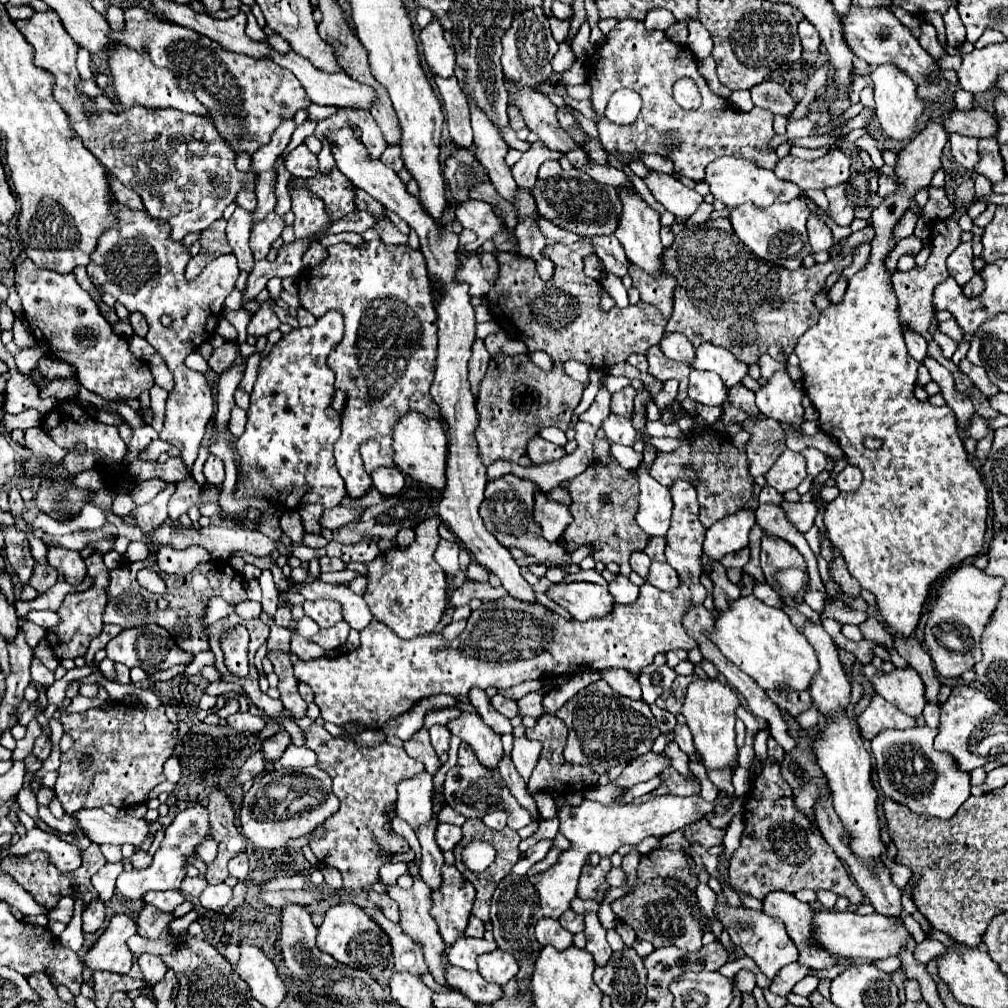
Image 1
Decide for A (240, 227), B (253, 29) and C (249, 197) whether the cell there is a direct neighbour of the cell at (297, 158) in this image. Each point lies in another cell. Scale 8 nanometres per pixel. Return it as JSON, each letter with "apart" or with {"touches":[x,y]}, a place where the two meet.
{"A":"apart","B":"apart","C":"apart"}

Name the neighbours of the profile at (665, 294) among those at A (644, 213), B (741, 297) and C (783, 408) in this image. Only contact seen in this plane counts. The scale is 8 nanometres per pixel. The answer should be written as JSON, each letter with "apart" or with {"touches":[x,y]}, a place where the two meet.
{"A":{"touches":[645,270]},"B":{"touches":[673,291]},"C":"apart"}

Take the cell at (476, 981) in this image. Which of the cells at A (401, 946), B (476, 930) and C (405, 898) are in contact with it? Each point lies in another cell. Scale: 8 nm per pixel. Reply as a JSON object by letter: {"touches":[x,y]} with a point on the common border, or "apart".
{"A":"apart","B":"apart","C":{"touches":[448,979]}}

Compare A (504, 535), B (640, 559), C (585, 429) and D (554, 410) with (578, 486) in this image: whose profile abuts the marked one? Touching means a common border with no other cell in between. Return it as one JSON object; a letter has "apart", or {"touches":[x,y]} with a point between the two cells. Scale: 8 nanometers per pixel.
{"A":{"touches":[565,547]},"B":{"touches":[633,551]},"C":{"touches":[581,472]},"D":"apart"}

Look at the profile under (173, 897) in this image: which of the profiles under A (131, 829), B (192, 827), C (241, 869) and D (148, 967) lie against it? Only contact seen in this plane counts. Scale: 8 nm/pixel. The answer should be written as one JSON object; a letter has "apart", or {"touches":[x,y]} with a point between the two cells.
{"A":"apart","B":{"touches":[159,890]},"C":"apart","D":"apart"}

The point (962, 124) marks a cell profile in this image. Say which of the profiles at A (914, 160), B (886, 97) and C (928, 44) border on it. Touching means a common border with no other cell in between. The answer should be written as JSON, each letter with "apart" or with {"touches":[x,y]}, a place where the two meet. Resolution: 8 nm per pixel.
{"A":{"touches":[942,119]},"B":"apart","C":"apart"}

